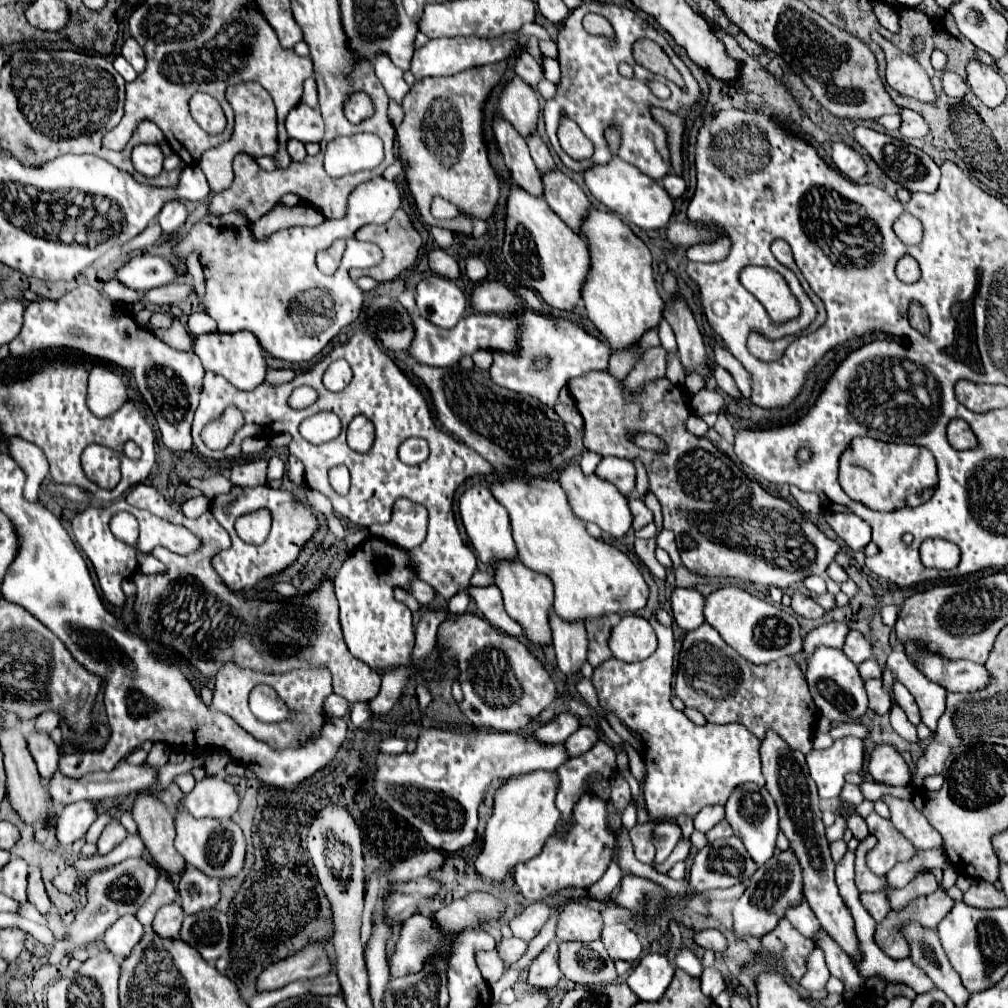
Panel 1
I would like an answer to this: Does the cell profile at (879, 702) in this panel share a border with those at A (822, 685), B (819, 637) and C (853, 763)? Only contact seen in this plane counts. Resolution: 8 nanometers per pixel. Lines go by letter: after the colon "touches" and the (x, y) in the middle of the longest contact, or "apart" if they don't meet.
A: touches (866, 694)
B: apart
C: apart

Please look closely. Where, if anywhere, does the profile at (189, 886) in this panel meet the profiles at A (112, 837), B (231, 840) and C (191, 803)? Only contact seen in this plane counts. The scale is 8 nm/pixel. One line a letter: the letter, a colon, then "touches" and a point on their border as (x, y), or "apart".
A: apart
B: touches (203, 873)
C: apart

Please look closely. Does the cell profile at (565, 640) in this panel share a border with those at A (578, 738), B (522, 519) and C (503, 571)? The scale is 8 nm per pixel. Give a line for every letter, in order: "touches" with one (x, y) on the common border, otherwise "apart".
A: apart
B: touches (566, 620)
C: touches (550, 626)

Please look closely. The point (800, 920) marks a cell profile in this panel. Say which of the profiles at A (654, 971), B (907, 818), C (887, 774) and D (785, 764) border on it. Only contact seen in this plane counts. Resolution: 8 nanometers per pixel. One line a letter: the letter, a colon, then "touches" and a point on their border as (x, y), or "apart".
A: apart
B: apart
C: apart
D: touches (813, 912)

